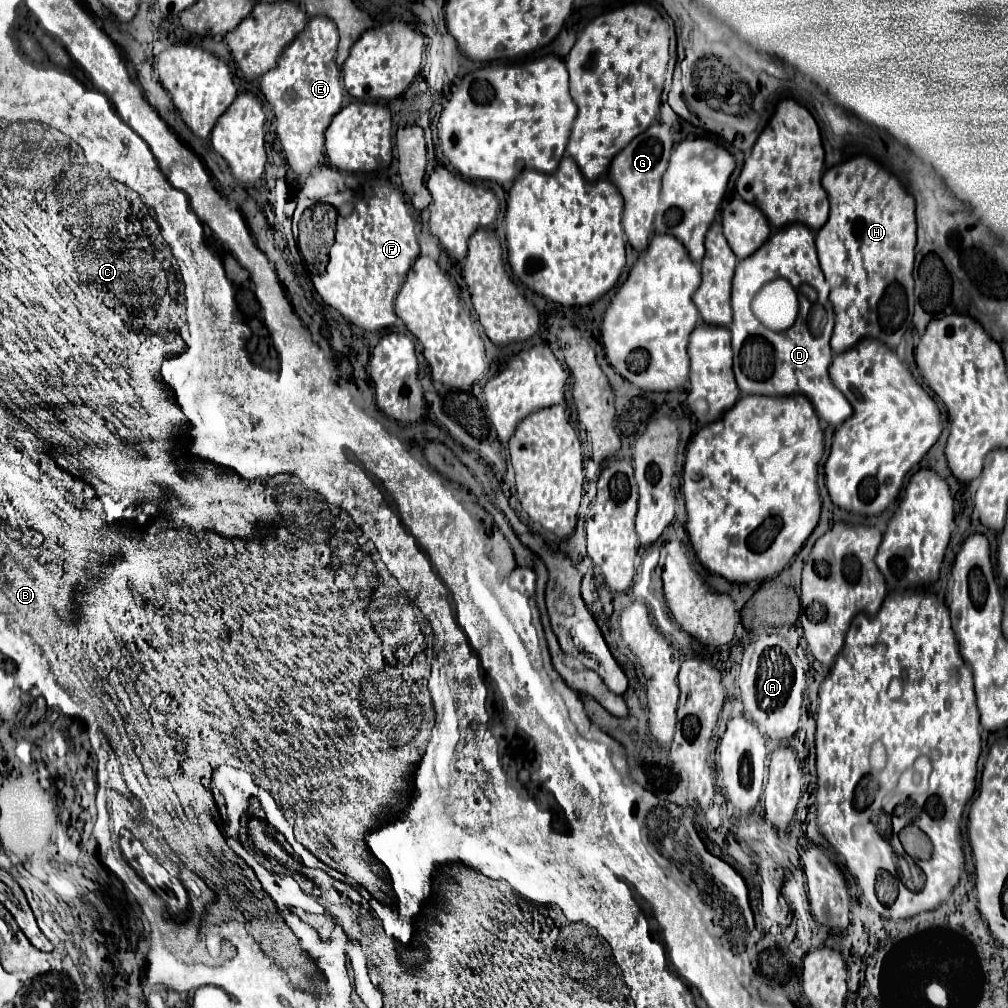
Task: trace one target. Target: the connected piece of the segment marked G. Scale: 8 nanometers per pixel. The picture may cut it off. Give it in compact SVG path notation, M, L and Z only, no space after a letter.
M655 121L643 135L637 135L613 161L611 161L611 181L617 185L625 199L625 211L623 211L623 229L627 233L627 239L633 249L643 251L649 243L651 231L653 231L653 217L661 199L661 179L667 171L667 163L673 151L673 139L671 129Z

